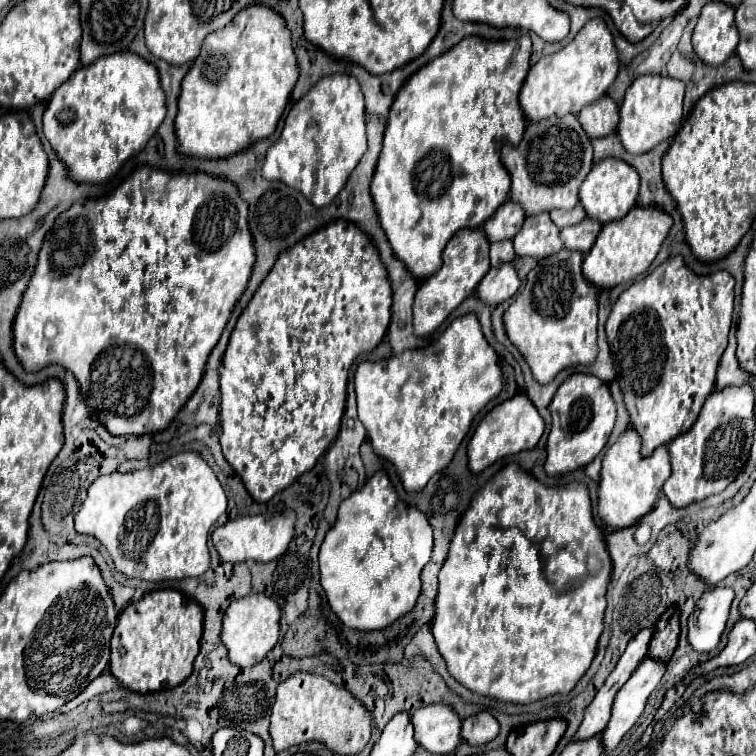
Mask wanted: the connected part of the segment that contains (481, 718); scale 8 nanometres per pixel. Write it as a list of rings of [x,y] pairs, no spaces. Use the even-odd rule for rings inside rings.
[[[487,711],[467,717],[461,723],[461,739],[467,741],[469,745],[485,745],[485,743],[493,741],[497,737],[497,733],[499,733],[499,723]]]

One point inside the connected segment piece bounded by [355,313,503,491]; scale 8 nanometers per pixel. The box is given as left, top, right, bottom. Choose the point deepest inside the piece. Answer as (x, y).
(417, 407)

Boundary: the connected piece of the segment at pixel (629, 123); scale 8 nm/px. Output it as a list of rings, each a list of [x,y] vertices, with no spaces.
[[[641,75],[637,77],[625,93],[621,103],[621,121],[617,127],[617,135],[631,155],[649,153],[665,139],[673,139],[681,127],[683,119],[683,95],[685,85],[679,79],[665,75]]]

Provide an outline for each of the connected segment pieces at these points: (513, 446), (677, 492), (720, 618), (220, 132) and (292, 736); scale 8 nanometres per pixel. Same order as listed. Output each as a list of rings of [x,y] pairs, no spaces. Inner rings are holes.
[[[519,393],[519,395],[503,401],[501,405],[493,407],[477,425],[477,429],[469,441],[469,447],[467,447],[469,449],[469,469],[473,473],[481,473],[483,469],[487,469],[489,465],[493,465],[497,459],[501,459],[505,455],[533,449],[539,443],[543,429],[545,429],[545,423],[541,419],[541,415],[537,413],[535,405],[529,401],[529,397]]]
[[[749,385],[713,391],[693,427],[669,443],[671,477],[663,485],[663,493],[673,507],[687,507],[695,501],[721,493],[745,469],[755,429],[753,403],[755,397]]]
[[[731,587],[709,589],[697,599],[695,609],[689,615],[689,645],[695,651],[713,651],[717,647],[727,625],[731,601]]]
[[[259,3],[245,7],[225,29],[205,39],[201,55],[181,83],[179,113],[175,119],[179,155],[223,159],[259,139],[271,137],[297,77],[299,67],[283,17]]]
[[[295,673],[277,687],[277,697],[271,709],[269,733],[275,751],[285,751],[293,745],[319,741],[331,753],[357,755],[371,737],[371,717],[365,707],[345,689],[313,673]]]

